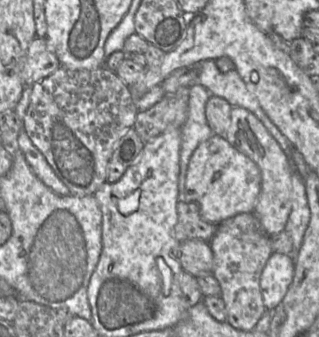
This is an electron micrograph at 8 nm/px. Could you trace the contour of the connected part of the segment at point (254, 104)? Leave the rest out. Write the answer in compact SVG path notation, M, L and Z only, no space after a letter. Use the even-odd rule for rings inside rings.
M205 60L199 64L197 84L204 86L212 96L225 99L232 107L241 107L252 112L278 142L291 165L292 144L269 119L255 95L247 89L245 82L236 70L222 73L215 60Z

